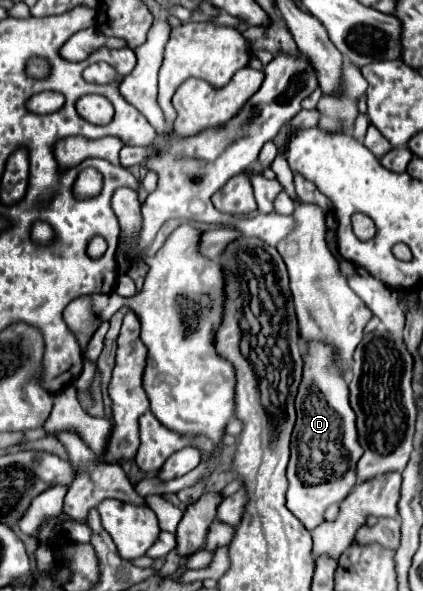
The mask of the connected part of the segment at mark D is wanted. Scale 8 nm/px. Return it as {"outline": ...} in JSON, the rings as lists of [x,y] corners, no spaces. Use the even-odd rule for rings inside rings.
{"outline":[[[320,342],[308,344],[304,352],[304,376],[296,396],[298,420],[292,432],[292,456],[288,464],[288,510],[308,528],[314,530],[326,518],[328,506],[342,502],[356,486],[356,462],[362,446],[356,434],[356,416],[348,404],[348,384],[338,372],[330,370],[332,348]]]}

